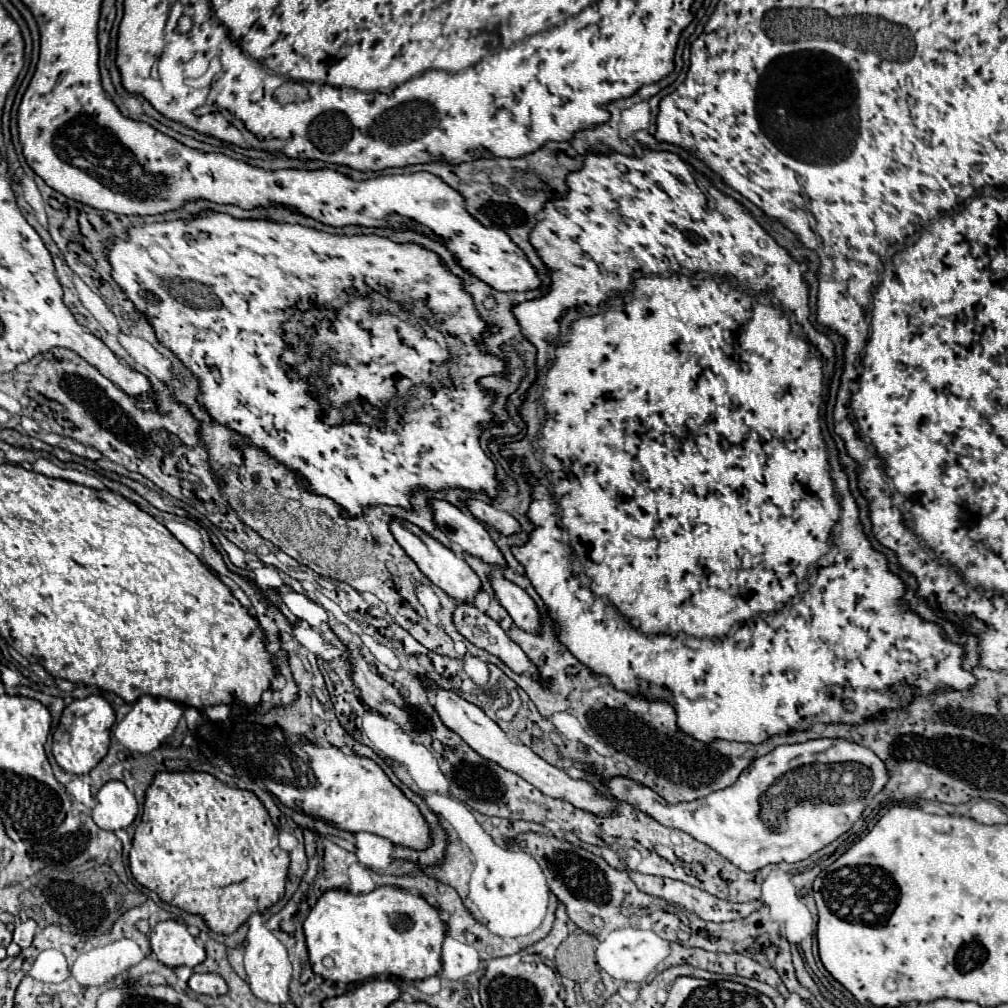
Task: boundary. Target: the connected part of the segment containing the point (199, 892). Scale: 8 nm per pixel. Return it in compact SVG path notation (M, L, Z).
M161 772L161 774L155 776L153 784L145 792L143 816L141 816L141 822L137 824L137 832L133 836L133 850L129 852L129 868L131 868L133 878L141 886L157 892L161 900L165 900L165 902L169 902L169 904L173 904L177 908L183 908L183 910L187 910L191 914L203 916L205 922L207 922L207 926L211 930L215 930L215 932L231 934L243 922L247 922L247 918L253 912L263 912L265 908L269 908L271 904L275 904L283 896L283 892L285 892L285 878L287 878L287 870L289 870L289 854L283 848L279 848L277 828L271 822L265 806L261 804L261 800L253 792L231 788L231 786L223 784L221 780L217 780L215 776L205 774L205 772Z

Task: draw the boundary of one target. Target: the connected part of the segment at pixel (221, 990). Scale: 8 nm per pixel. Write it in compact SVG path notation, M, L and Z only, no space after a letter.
M193 974L189 978L189 988L197 994L209 994L213 998L223 996L227 992L227 984L219 974Z

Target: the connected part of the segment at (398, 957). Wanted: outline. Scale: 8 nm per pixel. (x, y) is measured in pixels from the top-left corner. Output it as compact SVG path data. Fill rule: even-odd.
M379 886L373 892L361 896L355 896L347 890L327 890L305 918L303 930L313 972L331 982L365 982L373 976L397 976L419 982L441 972L441 944L445 938L445 924L439 918L437 908L427 904L425 898L413 896L401 888L397 890L391 886ZM325 956L333 958L333 968L325 968L321 964L321 958Z

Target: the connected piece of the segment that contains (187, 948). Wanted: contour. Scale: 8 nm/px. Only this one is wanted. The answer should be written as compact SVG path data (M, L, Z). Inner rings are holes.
M175 920L159 922L151 930L151 950L155 952L157 960L169 968L195 968L205 960L203 946L195 942L185 924Z

